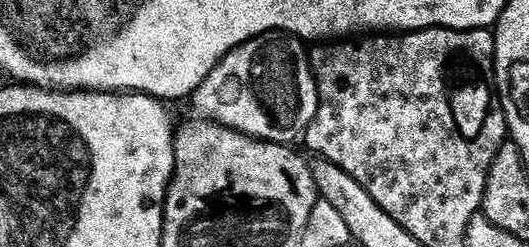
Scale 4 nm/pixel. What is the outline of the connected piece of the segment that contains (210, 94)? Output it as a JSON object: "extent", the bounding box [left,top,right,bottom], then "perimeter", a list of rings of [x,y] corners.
{"extent":[191,33,317,145],"perimeter":[[[264,33],[258,37],[252,37],[247,43],[243,43],[238,49],[233,49],[219,64],[211,71],[211,75],[207,75],[205,82],[193,92],[191,98],[193,109],[197,112],[198,118],[214,122],[218,125],[226,125],[227,128],[233,129],[236,133],[242,133],[248,137],[254,137],[256,141],[269,141],[273,145],[294,144],[293,140],[300,138],[305,130],[309,128],[309,124],[315,119],[317,114],[317,80],[313,78],[313,71],[309,67],[309,54],[306,46],[302,44],[298,38],[288,33]]]}

